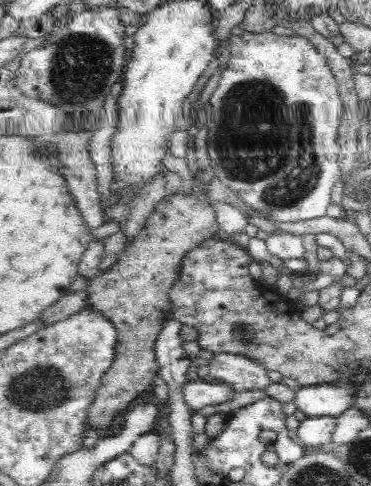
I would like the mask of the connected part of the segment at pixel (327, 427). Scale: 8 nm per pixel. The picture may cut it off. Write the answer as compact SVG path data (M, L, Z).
M327 415L307 417L300 422L295 435L300 439L300 442L310 448L332 443L337 417Z

